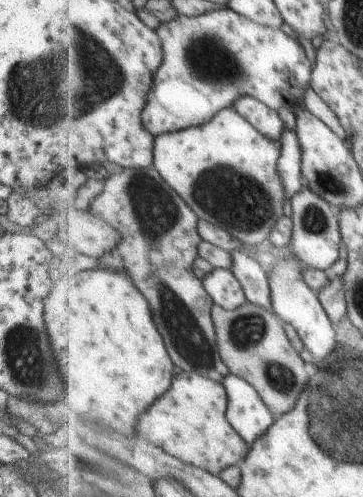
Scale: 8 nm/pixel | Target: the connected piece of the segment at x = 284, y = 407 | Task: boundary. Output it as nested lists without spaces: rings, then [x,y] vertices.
[[[213,303],[211,314],[215,323],[217,341],[220,343],[220,355],[223,356],[223,361],[232,374],[240,375],[242,379],[248,380],[248,383],[256,387],[256,391],[263,396],[264,403],[271,408],[275,417],[287,414],[296,407],[296,401],[300,401],[300,393],[304,391],[304,387],[308,387],[308,367],[312,367],[312,363],[306,365],[306,361],[300,359],[298,369],[302,371],[302,385],[298,385],[288,369],[272,363],[270,361],[272,357],[264,353],[264,347],[260,345],[260,341],[264,339],[264,321],[260,317],[238,319],[242,317],[242,313],[244,313],[244,306],[228,310]]]

